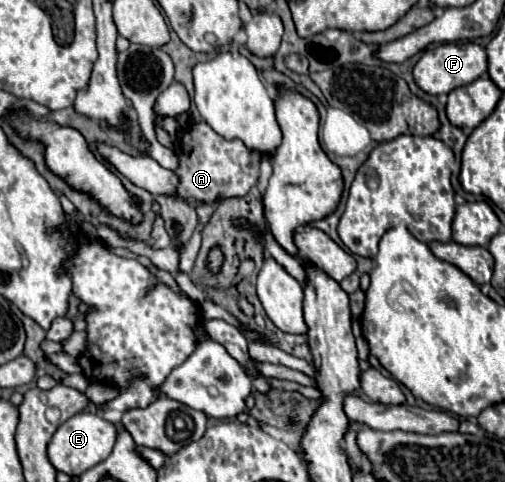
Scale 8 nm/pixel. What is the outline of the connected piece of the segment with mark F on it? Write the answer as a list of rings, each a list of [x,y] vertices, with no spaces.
[[[443,43],[435,49],[427,49],[413,67],[415,83],[429,95],[449,93],[461,85],[467,85],[487,71],[487,53],[477,43]]]

